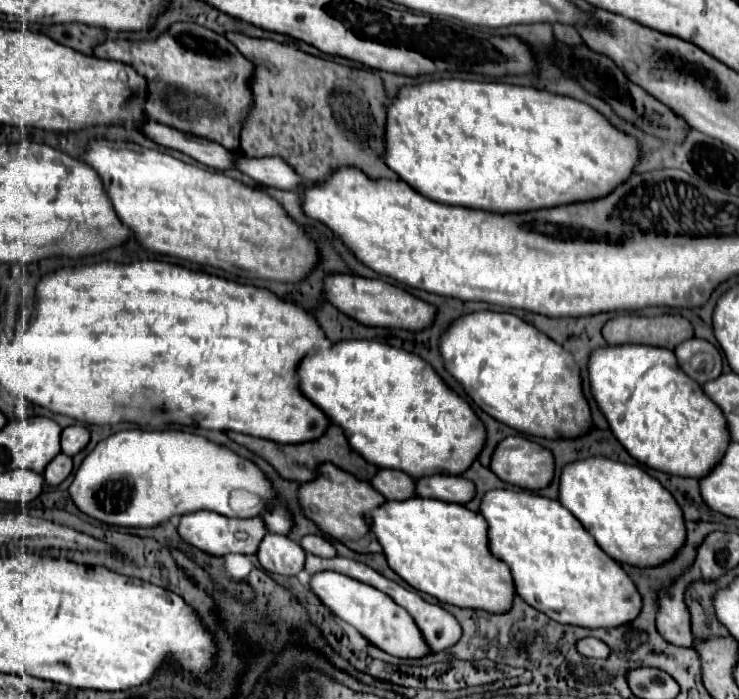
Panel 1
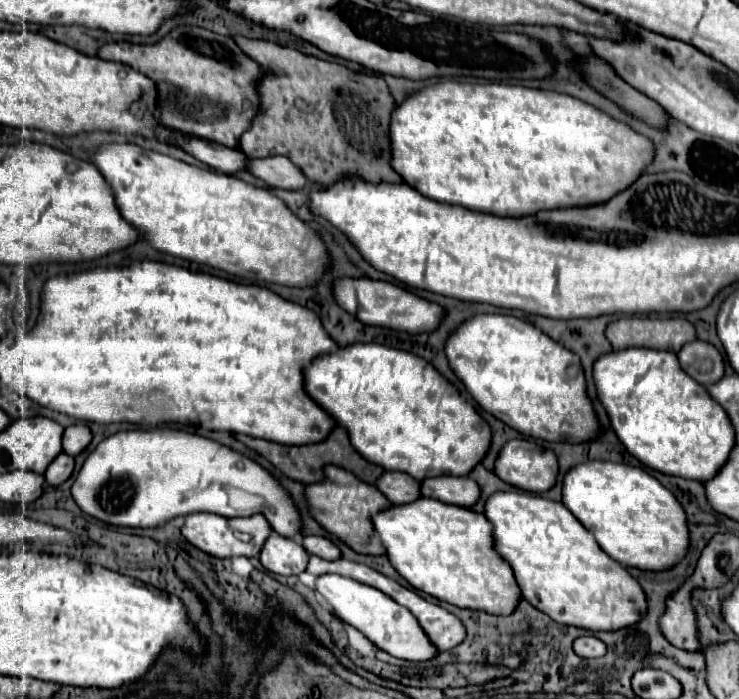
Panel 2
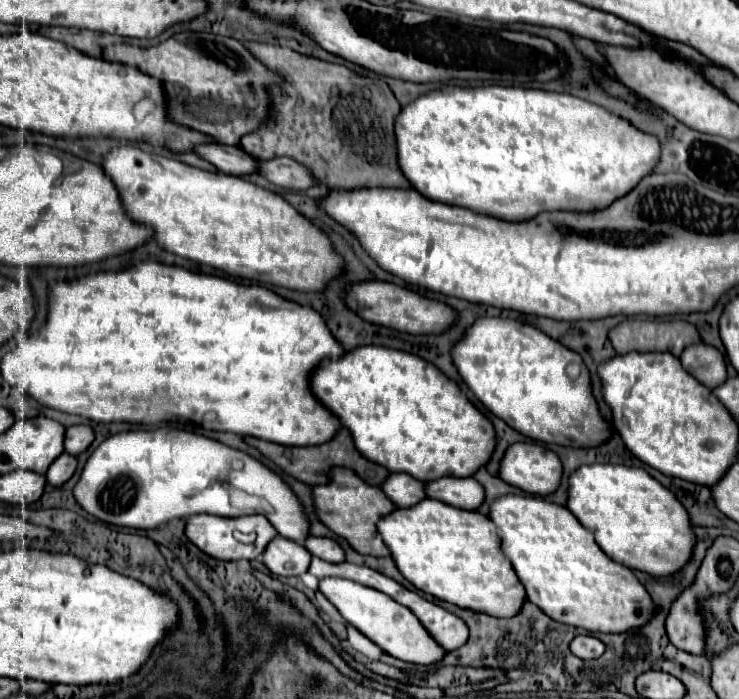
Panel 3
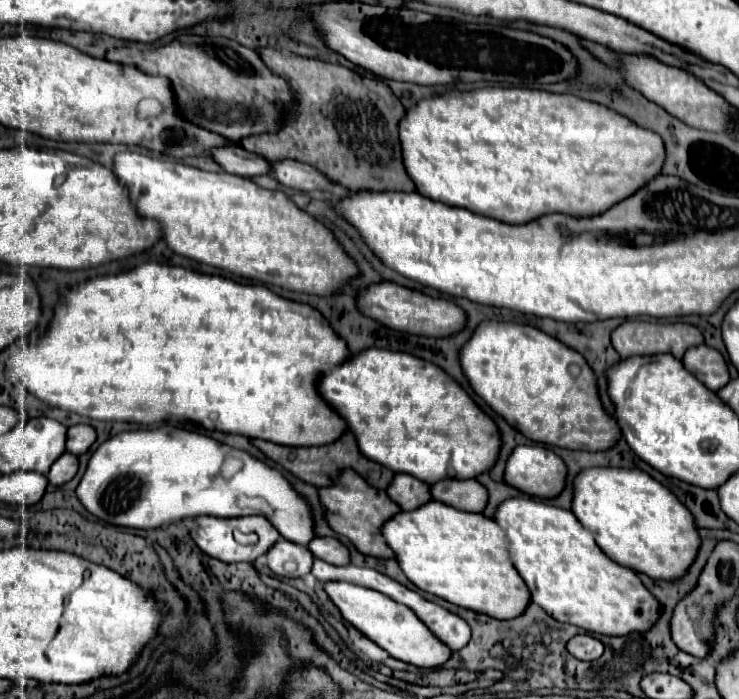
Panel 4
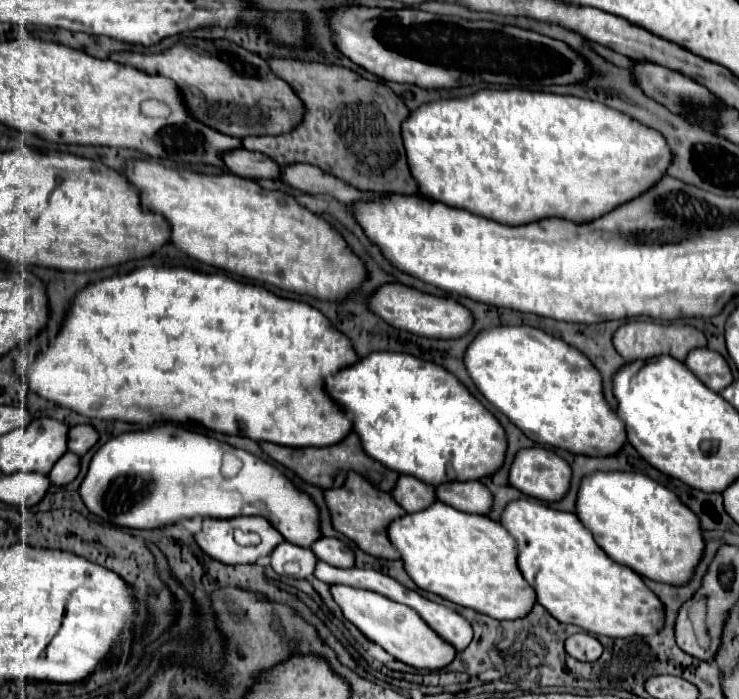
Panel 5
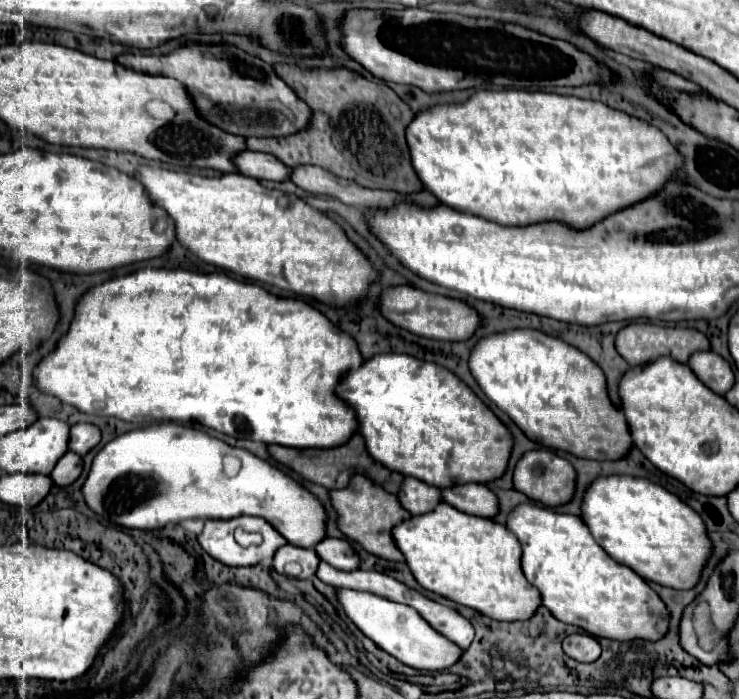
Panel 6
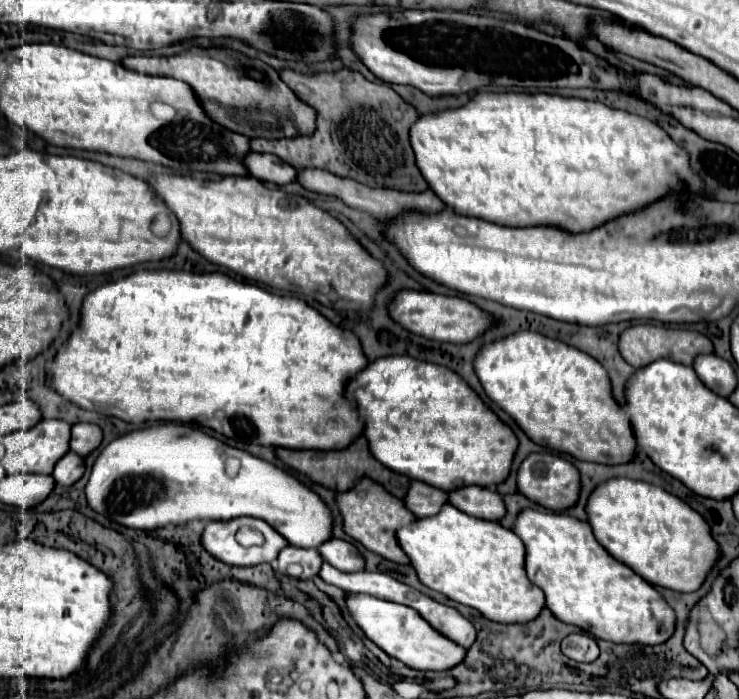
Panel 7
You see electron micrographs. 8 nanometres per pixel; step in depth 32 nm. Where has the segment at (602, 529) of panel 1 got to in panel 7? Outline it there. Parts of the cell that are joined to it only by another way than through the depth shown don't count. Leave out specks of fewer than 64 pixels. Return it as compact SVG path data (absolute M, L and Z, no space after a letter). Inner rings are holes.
M628 478L600 484L588 502L588 520L596 540L620 562L654 586L696 592L720 558L708 522L670 492Z

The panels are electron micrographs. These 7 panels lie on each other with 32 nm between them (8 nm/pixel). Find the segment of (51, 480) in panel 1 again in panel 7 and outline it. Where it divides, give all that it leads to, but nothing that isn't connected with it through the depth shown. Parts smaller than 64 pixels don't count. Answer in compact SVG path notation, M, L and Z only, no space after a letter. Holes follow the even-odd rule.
M68 452L60 458L52 472L56 484L60 486L72 486L84 476L84 458L80 458L76 452Z

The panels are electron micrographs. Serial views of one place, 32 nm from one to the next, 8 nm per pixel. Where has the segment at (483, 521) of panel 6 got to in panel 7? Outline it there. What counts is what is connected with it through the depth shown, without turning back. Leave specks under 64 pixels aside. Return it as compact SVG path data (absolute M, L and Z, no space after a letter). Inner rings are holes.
M444 504L438 516L420 518L414 528L400 528L398 540L424 586L476 608L488 620L522 624L534 620L544 608L544 592L524 574L524 544L502 524L468 516L452 504Z

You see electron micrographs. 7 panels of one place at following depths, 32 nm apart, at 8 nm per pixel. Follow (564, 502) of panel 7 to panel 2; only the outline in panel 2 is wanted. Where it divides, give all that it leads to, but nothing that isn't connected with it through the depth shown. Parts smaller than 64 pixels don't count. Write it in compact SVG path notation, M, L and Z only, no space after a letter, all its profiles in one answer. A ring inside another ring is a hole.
M510 440L498 460L496 476L526 492L548 492L558 478L558 458L530 440Z

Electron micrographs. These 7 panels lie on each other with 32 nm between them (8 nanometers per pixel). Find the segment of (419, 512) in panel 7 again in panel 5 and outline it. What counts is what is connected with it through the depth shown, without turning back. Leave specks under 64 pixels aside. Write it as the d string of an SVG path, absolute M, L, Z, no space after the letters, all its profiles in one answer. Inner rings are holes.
M400 476L396 490L392 494L394 494L394 500L408 514L420 512L420 510L424 510L436 502L436 488L426 484L426 482L420 482L414 476Z

